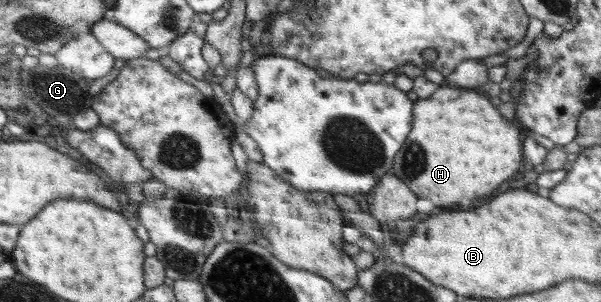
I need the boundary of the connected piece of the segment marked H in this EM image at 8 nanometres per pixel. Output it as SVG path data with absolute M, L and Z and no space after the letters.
M444 83L429 98L420 99L420 106L416 106L416 130L412 130L408 146L404 146L400 158L396 158L396 170L390 172L400 174L420 198L430 198L436 206L452 206L468 196L486 196L506 182L522 164L522 140L520 130L502 118L486 96L476 94L474 88L460 90L448 88Z

